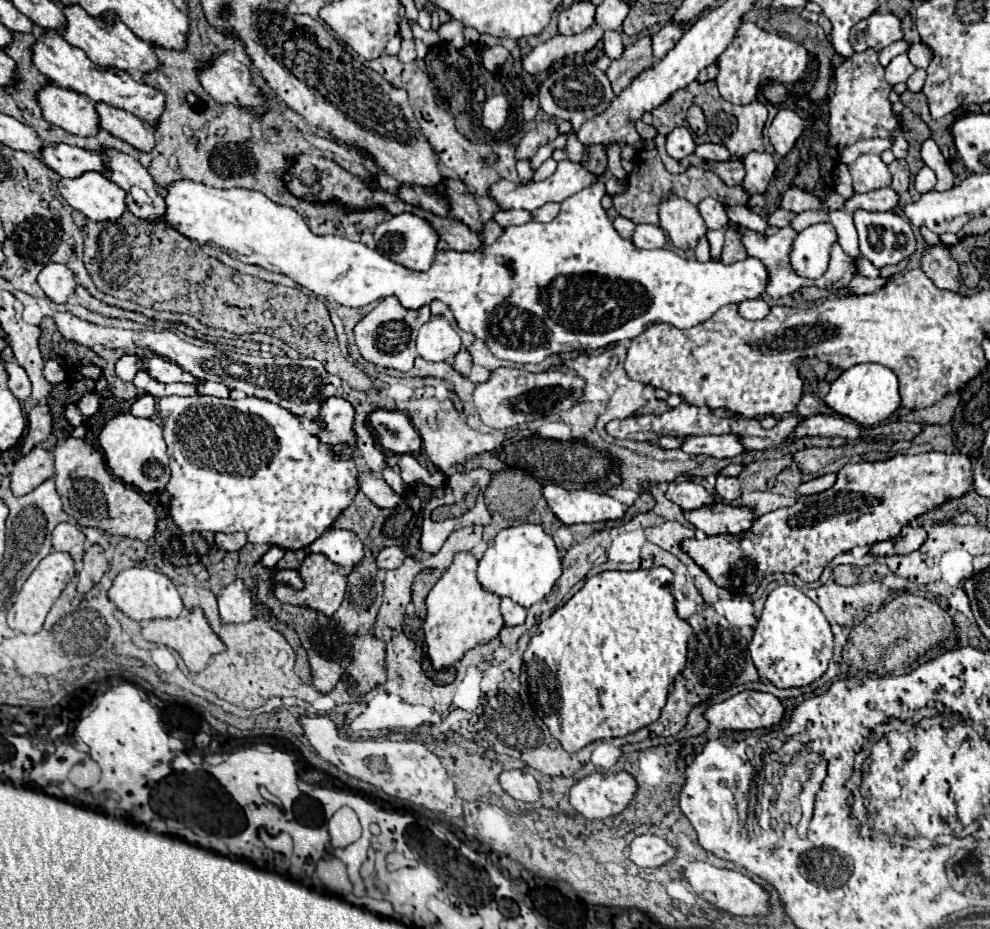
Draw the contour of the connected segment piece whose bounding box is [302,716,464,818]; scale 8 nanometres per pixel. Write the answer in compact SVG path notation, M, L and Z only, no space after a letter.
M302 716L302 728L306 730L306 738L316 748L316 752L326 762L346 772L348 776L364 780L384 790L388 796L412 802L430 812L442 812L450 818L454 818L456 812L464 812L462 800L456 796L454 782L446 774L442 762L424 744L414 740L408 742L348 740L338 734L334 722L328 716L314 716L314 718Z

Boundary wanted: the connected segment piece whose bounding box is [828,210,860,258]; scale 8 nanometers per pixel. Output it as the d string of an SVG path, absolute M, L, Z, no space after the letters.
M830 210L828 216L830 216L830 222L834 224L834 228L838 232L838 244L844 248L846 254L856 258L860 254L860 250L858 250L858 242L854 240L852 216L848 216L844 210Z

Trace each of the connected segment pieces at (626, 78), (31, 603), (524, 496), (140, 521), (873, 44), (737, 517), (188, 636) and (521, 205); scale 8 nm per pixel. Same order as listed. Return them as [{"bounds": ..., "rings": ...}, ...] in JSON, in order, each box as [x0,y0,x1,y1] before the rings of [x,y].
[{"bounds":[606,36,656,94],"rings":[[[642,36],[638,42],[628,46],[622,54],[622,58],[614,60],[610,68],[606,70],[606,76],[612,84],[614,94],[620,94],[638,74],[652,68],[656,62],[650,46],[650,36]]]},{"bounds":[8,552,74,634],"rings":[[[50,552],[44,560],[40,560],[40,564],[34,568],[30,578],[24,582],[22,590],[18,592],[16,602],[8,612],[8,626],[22,634],[36,634],[42,628],[44,618],[50,612],[52,604],[56,602],[56,598],[62,594],[62,590],[68,586],[72,578],[74,578],[74,560],[66,552]]]},{"bounds":[484,470,592,552],"rings":[[[502,470],[492,474],[492,482],[484,492],[484,498],[488,500],[488,510],[492,514],[492,522],[484,528],[484,540],[492,540],[500,530],[510,528],[510,526],[520,526],[520,524],[540,524],[544,526],[544,530],[554,538],[556,546],[564,552],[570,546],[582,542],[582,538],[586,538],[592,532],[590,524],[576,524],[576,526],[564,526],[556,520],[556,516],[550,512],[544,496],[542,496],[542,486],[536,482],[534,476],[524,476],[524,472],[520,470]]]},{"bounds":[52,438,158,542],"rings":[[[68,438],[60,442],[52,454],[56,464],[54,482],[62,500],[62,508],[66,514],[78,520],[78,526],[98,528],[110,536],[126,536],[142,542],[154,536],[158,520],[154,506],[146,502],[132,486],[126,486],[122,480],[114,480],[106,470],[98,450],[84,440]]]},{"bounds":[850,12,902,52],"rings":[[[874,12],[870,18],[856,24],[850,32],[850,44],[854,52],[864,52],[874,48],[880,52],[882,48],[902,40],[900,20],[894,14],[878,14]]]},{"bounds":[684,502,754,534],"rings":[[[724,502],[708,504],[696,510],[684,510],[686,520],[704,534],[736,534],[744,532],[754,522],[750,508],[734,508]]]},{"bounds":[142,610,224,674],"rings":[[[184,610],[176,620],[150,620],[146,624],[142,624],[142,636],[148,642],[164,644],[164,646],[176,650],[192,674],[204,670],[208,660],[214,654],[220,654],[224,650],[222,640],[212,632],[212,628],[208,628],[208,622],[204,620],[204,614],[200,610],[192,610],[192,612]]]},{"bounds":[488,160,596,212],"rings":[[[562,160],[562,162],[558,162],[556,172],[546,180],[540,180],[540,182],[530,180],[530,182],[520,182],[520,184],[514,184],[510,180],[498,180],[488,188],[488,194],[502,210],[512,210],[514,208],[514,210],[530,210],[532,212],[532,210],[536,210],[536,208],[540,208],[540,206],[544,206],[548,202],[564,202],[568,196],[580,192],[582,188],[586,188],[594,180],[596,180],[596,176],[586,172],[582,164]]]}]

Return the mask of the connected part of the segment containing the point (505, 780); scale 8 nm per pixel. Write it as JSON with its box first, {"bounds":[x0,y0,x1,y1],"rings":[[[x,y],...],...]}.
{"bounds":[500,770,540,802],"rings":[[[508,770],[500,774],[500,786],[520,802],[536,802],[540,798],[538,782],[524,770]]]}

